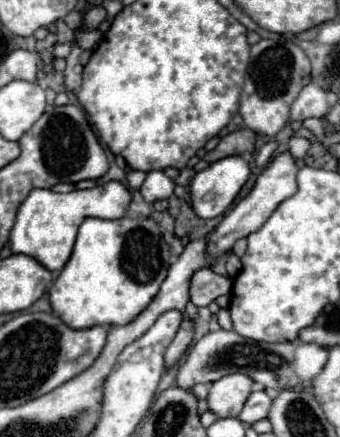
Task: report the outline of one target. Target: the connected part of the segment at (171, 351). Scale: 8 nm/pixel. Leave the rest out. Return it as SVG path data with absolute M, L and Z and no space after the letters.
M185 319L181 323L181 329L179 333L175 335L173 343L169 345L169 349L165 351L165 367L171 369L177 365L177 361L183 357L183 353L187 351L187 347L191 345L191 339L193 339L193 321L191 319Z

